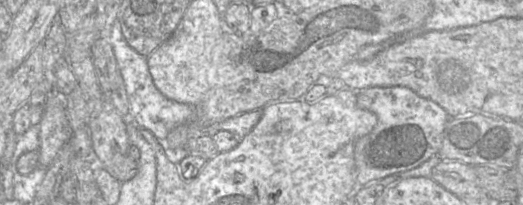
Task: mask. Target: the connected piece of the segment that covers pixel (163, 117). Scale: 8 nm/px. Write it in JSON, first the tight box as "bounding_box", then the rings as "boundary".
{"bounding_box":[110,20,196,146],"boundary":[[[117,20],[111,30],[110,43],[123,77],[128,100],[129,118],[140,129],[149,130],[164,146],[168,134],[176,127],[194,119],[196,106],[178,103],[165,97],[155,86],[149,71],[147,57],[135,51],[126,41],[120,22]]]}

